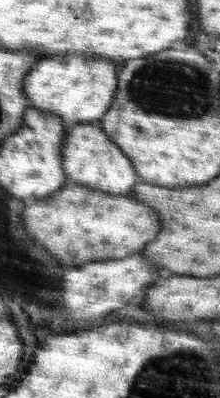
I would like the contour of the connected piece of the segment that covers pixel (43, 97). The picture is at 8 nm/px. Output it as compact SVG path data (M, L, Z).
M67 53L43 57L41 62L26 75L25 94L29 105L39 110L61 116L67 128L77 123L95 122L111 107L111 99L117 91L115 61L83 53Z

